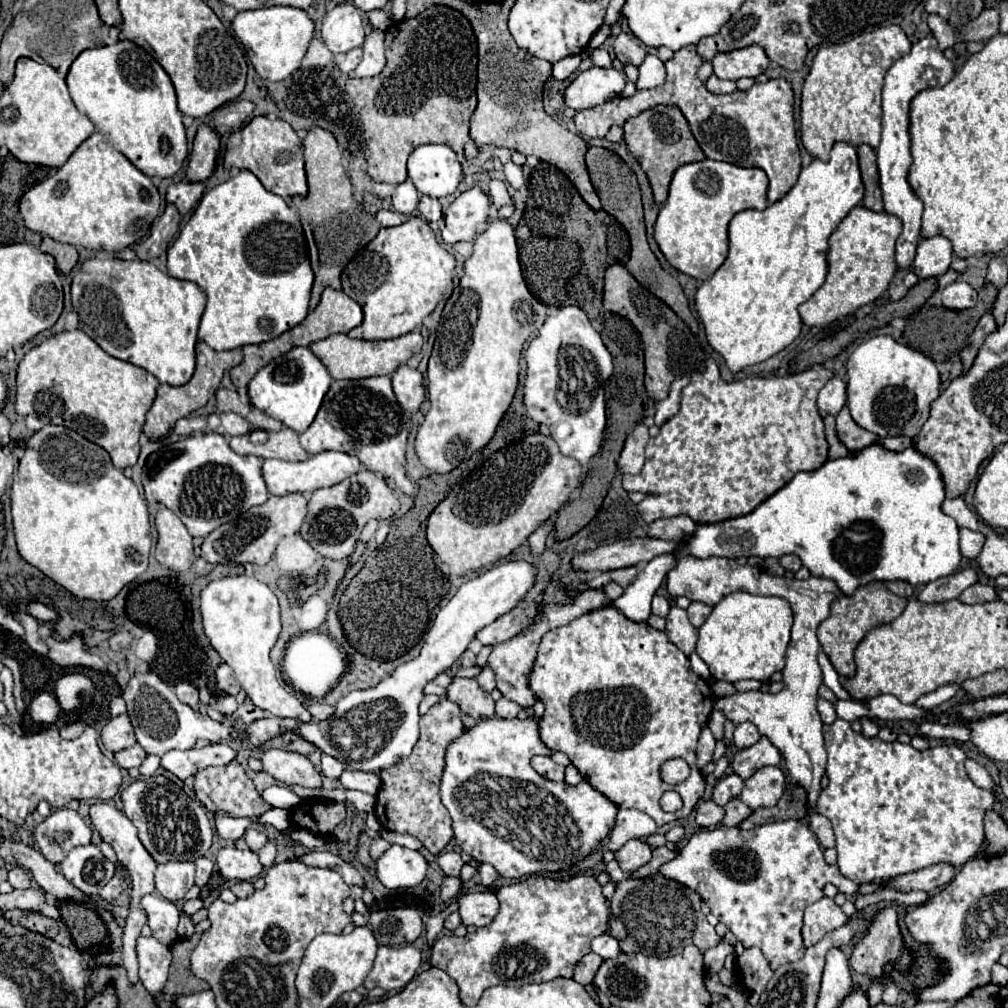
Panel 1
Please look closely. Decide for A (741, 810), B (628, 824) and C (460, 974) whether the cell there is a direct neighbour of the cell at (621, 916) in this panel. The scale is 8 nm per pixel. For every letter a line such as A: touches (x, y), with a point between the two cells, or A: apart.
A: apart
B: apart
C: touches (609, 917)

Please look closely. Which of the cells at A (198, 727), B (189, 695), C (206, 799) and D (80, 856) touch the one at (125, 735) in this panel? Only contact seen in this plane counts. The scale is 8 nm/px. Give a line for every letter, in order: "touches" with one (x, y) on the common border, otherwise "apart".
A: touches (132, 726)
B: apart
C: apart
D: apart

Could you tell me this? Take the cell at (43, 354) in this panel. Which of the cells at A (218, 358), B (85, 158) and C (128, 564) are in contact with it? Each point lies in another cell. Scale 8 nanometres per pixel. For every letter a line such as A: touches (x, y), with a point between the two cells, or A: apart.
A: touches (148, 411)
B: apart
C: touches (89, 440)

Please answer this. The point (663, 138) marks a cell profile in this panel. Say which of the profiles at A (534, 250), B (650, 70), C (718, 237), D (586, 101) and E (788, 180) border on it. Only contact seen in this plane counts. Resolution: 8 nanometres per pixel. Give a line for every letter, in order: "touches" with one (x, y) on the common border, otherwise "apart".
A: apart
B: apart
C: touches (674, 174)
D: apart
E: touches (682, 115)

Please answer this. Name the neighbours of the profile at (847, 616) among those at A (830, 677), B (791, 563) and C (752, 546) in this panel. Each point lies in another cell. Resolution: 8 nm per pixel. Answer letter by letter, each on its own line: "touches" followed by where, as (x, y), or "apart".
A: touches (831, 663)
B: apart
C: touches (862, 585)

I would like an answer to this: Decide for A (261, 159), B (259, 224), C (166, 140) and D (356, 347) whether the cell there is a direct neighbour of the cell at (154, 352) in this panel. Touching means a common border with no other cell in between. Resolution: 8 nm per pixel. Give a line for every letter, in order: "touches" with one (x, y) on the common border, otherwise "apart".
A: apart
B: touches (200, 287)
C: apart
D: apart

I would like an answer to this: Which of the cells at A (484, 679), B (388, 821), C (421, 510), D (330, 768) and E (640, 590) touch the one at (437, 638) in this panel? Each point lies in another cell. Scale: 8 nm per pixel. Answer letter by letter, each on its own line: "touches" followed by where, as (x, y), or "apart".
A: apart
B: touches (410, 752)
C: touches (429, 625)
D: touches (335, 757)
E: apart

